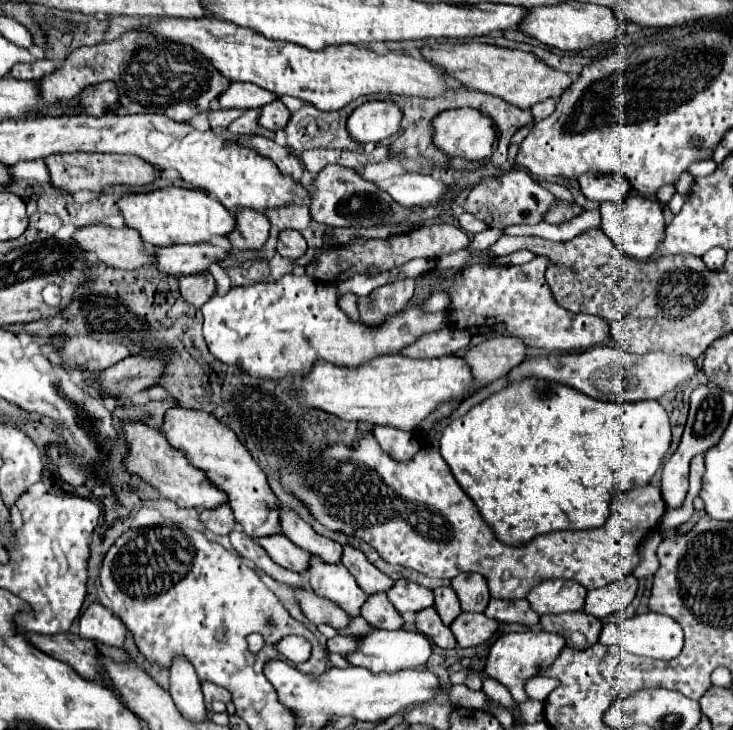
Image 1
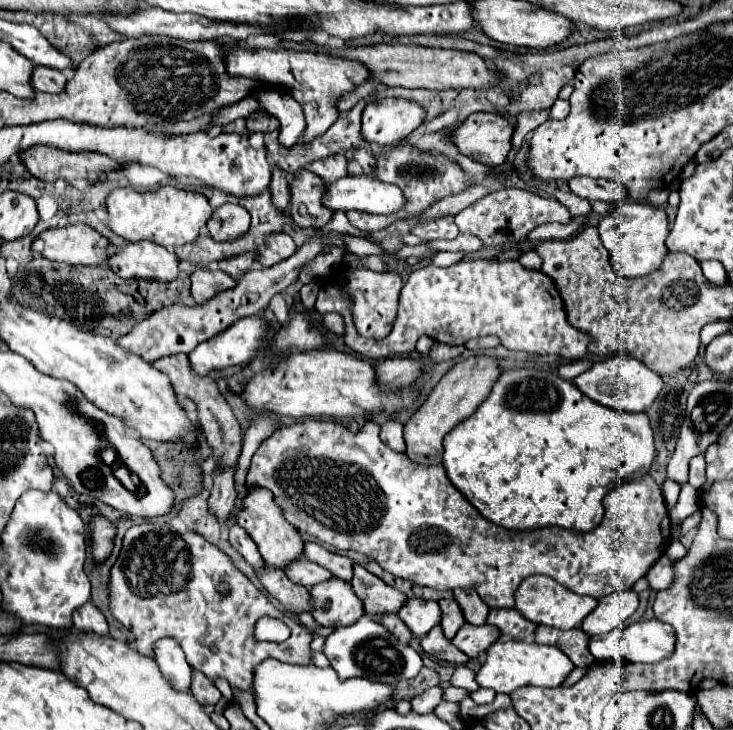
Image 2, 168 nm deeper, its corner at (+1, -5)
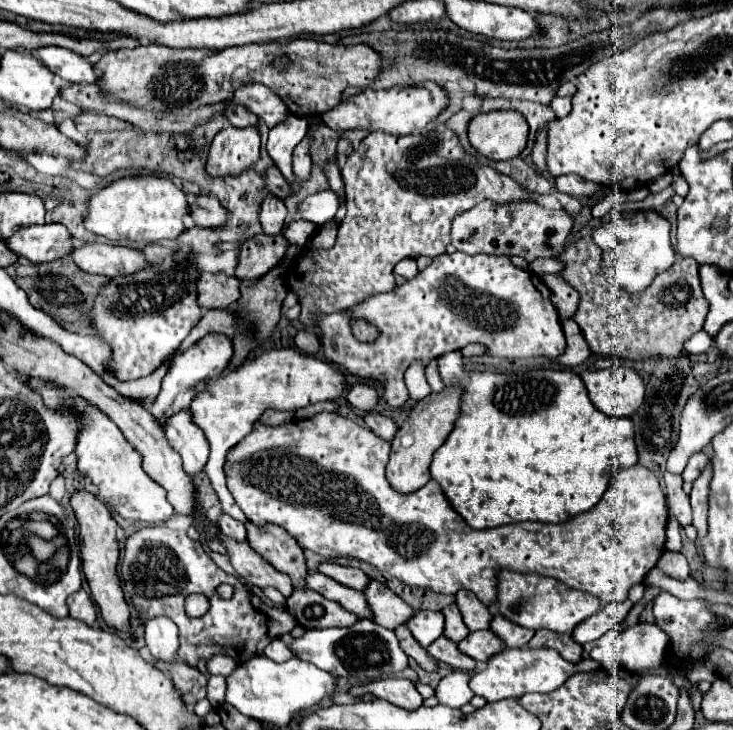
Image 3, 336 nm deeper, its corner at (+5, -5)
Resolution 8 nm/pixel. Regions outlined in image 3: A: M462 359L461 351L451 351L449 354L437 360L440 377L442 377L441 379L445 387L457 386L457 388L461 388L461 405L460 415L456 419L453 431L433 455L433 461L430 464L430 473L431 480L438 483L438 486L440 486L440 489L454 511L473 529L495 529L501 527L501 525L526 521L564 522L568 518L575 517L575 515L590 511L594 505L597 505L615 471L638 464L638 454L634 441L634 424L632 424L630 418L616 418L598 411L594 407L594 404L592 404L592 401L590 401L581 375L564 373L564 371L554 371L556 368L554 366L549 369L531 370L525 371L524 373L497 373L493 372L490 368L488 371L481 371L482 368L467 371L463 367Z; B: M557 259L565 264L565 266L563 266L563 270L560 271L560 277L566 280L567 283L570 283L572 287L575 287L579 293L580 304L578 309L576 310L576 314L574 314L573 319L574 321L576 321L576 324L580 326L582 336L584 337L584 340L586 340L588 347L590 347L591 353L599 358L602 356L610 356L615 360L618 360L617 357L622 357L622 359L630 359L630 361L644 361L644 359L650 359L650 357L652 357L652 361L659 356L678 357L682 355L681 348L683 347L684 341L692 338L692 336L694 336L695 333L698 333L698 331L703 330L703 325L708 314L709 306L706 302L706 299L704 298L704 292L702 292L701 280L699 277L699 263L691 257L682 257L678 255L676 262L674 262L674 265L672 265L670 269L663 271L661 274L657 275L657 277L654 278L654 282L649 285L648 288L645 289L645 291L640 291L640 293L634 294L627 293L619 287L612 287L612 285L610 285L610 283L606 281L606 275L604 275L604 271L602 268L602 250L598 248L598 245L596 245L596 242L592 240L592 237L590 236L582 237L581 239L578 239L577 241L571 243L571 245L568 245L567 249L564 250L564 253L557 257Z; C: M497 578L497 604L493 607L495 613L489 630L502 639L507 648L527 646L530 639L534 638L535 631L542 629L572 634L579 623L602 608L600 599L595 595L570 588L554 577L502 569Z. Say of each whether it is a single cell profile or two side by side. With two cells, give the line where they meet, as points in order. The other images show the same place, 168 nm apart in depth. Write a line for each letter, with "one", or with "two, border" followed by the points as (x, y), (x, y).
A: one
B: one
C: two, border (495, 613), (515, 622), (534, 632)

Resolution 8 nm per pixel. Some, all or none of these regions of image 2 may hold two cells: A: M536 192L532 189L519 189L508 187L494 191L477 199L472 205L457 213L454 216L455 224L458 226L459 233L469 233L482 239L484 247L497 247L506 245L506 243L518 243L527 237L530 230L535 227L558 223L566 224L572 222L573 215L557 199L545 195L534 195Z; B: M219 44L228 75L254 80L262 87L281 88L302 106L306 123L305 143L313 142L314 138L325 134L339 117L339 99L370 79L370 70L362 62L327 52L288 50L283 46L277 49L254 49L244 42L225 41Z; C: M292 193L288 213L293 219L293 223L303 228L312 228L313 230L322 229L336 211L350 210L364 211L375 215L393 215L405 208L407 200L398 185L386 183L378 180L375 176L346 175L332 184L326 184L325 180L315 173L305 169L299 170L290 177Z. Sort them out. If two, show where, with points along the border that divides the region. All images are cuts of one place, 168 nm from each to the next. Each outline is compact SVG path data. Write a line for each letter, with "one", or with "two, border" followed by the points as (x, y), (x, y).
A: one
B: one
C: two, border (327, 184), (322, 202), (335, 211)

